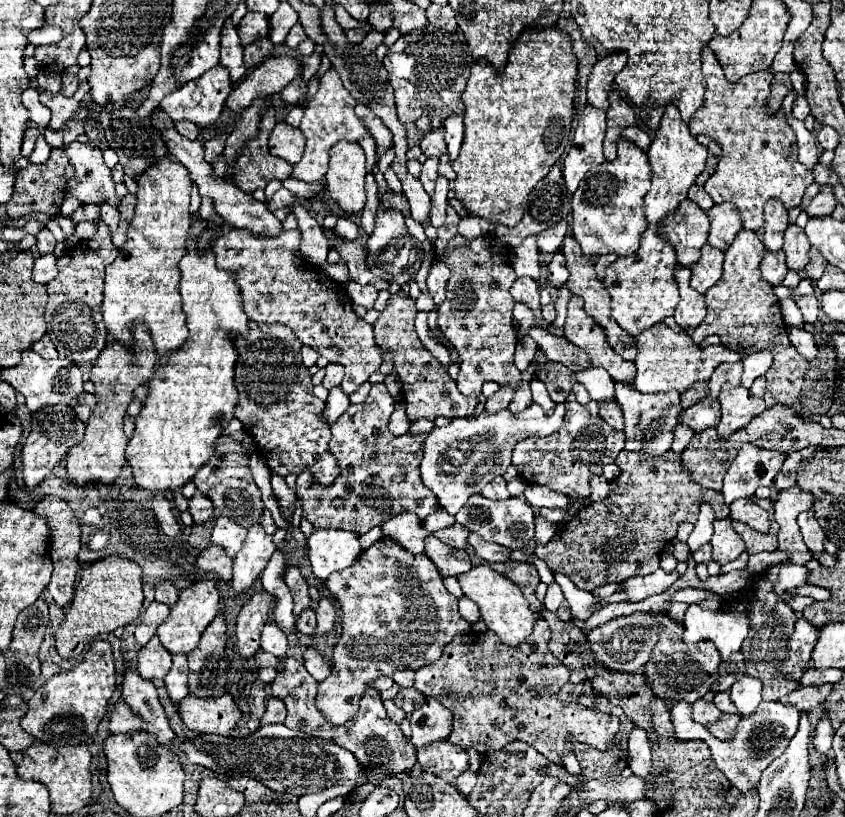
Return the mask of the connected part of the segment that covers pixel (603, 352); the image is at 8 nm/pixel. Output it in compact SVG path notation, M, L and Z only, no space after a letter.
M572 295L568 301L568 317L564 325L564 337L578 345L590 357L592 365L604 367L610 377L626 387L632 387L636 377L636 365L632 361L624 361L606 341L604 329L594 323L590 315L586 315L580 297Z

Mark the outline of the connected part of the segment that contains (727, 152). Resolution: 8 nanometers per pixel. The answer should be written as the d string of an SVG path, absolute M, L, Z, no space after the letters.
M706 47L702 51L702 73L706 79L704 105L696 111L688 127L692 135L708 135L722 147L720 163L704 189L714 203L734 203L740 211L742 225L756 231L762 227L762 209L768 199L780 199L786 209L800 205L806 187L814 183L812 171L798 161L796 135L786 121L784 109L768 113L766 103L772 91L772 69L762 69L730 83L716 55Z

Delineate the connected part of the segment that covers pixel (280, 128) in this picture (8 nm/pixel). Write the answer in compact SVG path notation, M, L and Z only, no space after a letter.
M278 121L272 137L270 137L270 153L276 157L286 159L290 165L298 163L302 159L302 151L304 151L304 139L302 139L302 131L290 127L284 121Z

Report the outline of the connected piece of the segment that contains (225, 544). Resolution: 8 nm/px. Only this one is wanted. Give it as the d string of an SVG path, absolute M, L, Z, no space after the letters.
M218 517L216 525L212 529L212 543L222 547L230 557L234 557L246 539L248 531L236 523L232 523L228 517Z

